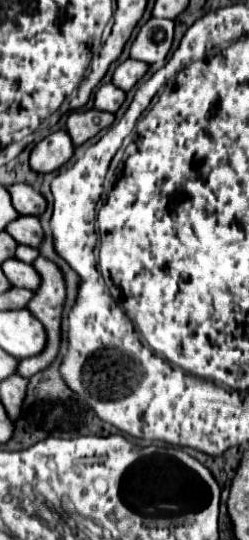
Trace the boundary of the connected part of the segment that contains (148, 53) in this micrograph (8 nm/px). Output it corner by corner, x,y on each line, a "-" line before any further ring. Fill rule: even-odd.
150,17
138,31
132,47
130,57
144,61
148,65
156,61
164,61
170,51
174,39
174,23
170,19
156,19

